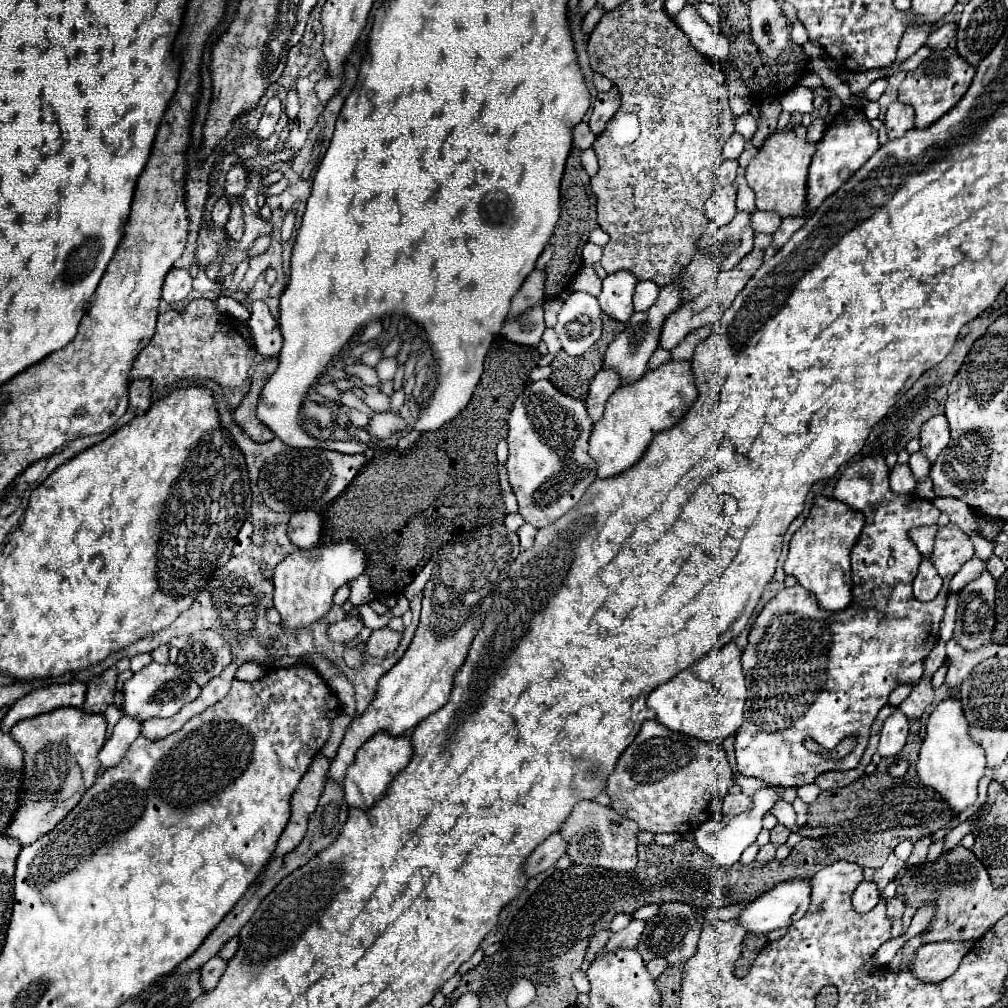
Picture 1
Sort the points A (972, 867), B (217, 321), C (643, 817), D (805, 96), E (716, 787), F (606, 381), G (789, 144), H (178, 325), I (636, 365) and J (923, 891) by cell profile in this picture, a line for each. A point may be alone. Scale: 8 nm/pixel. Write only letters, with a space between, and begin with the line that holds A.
A J
B H
C E
D
F
G
I

